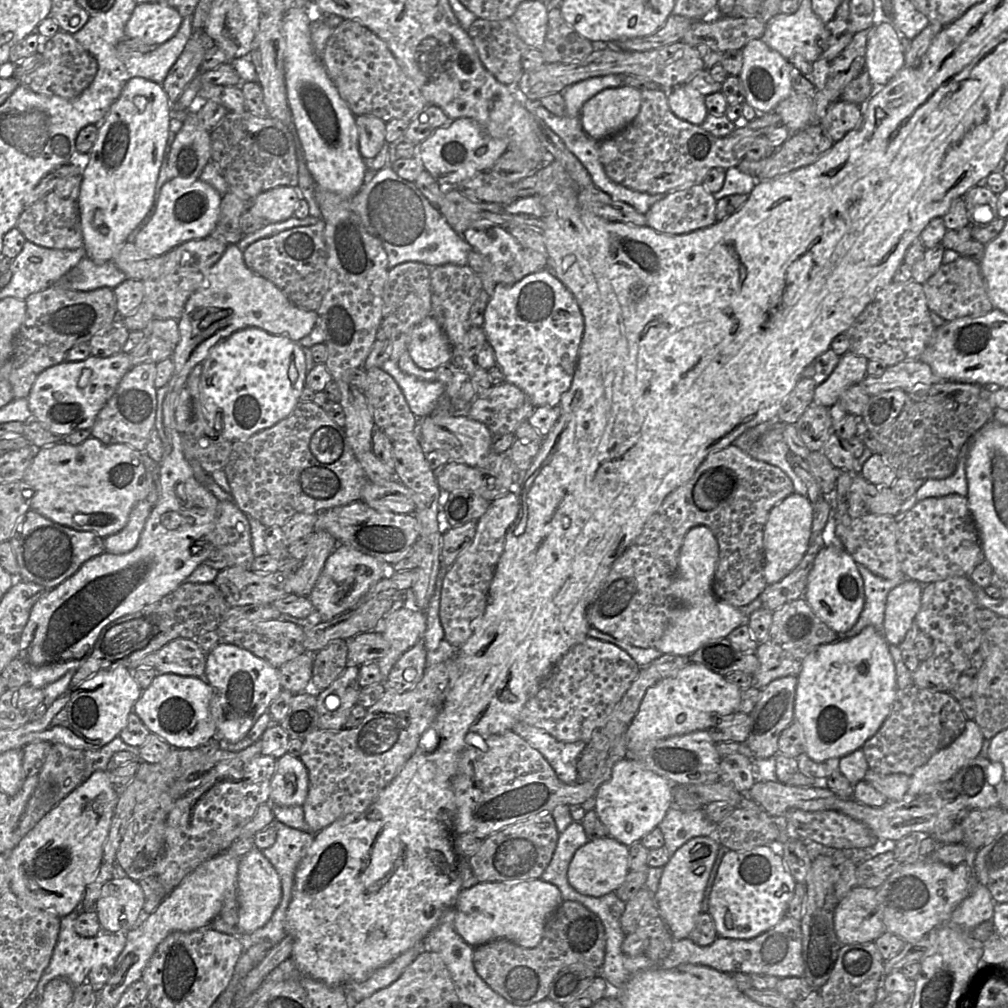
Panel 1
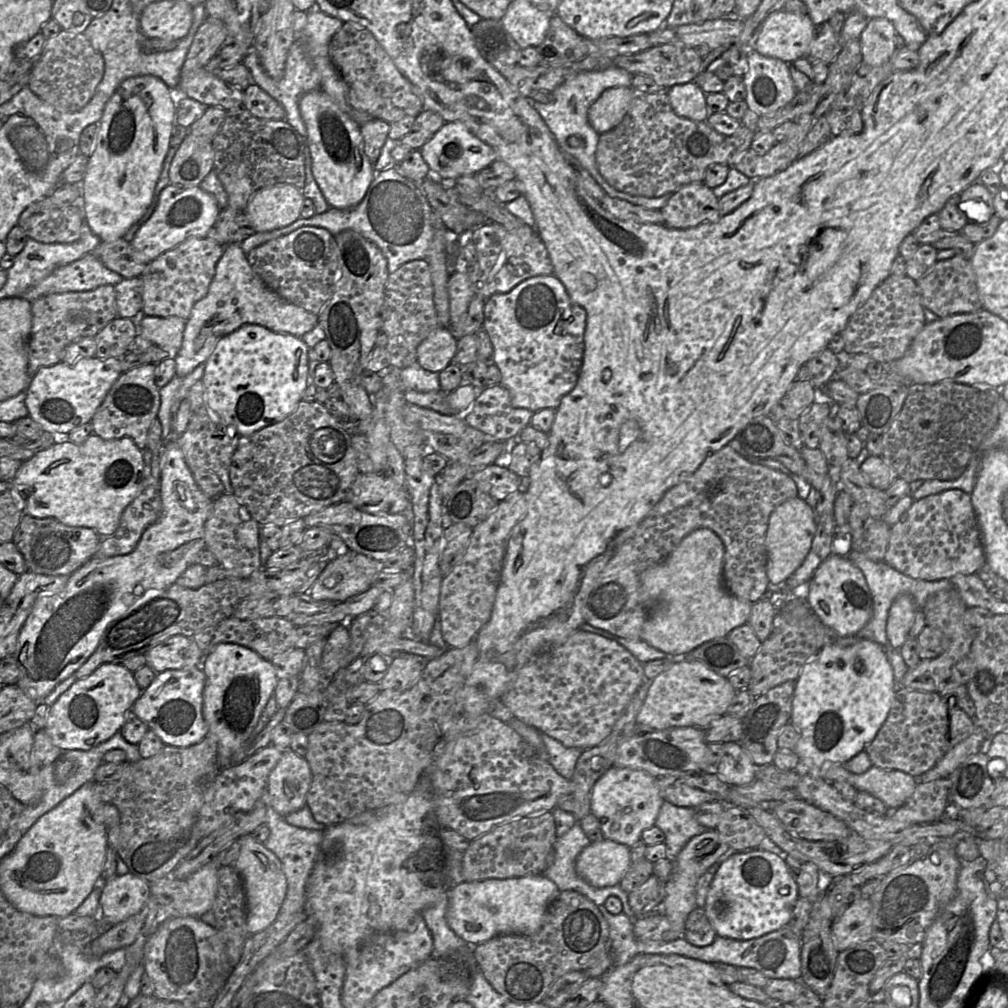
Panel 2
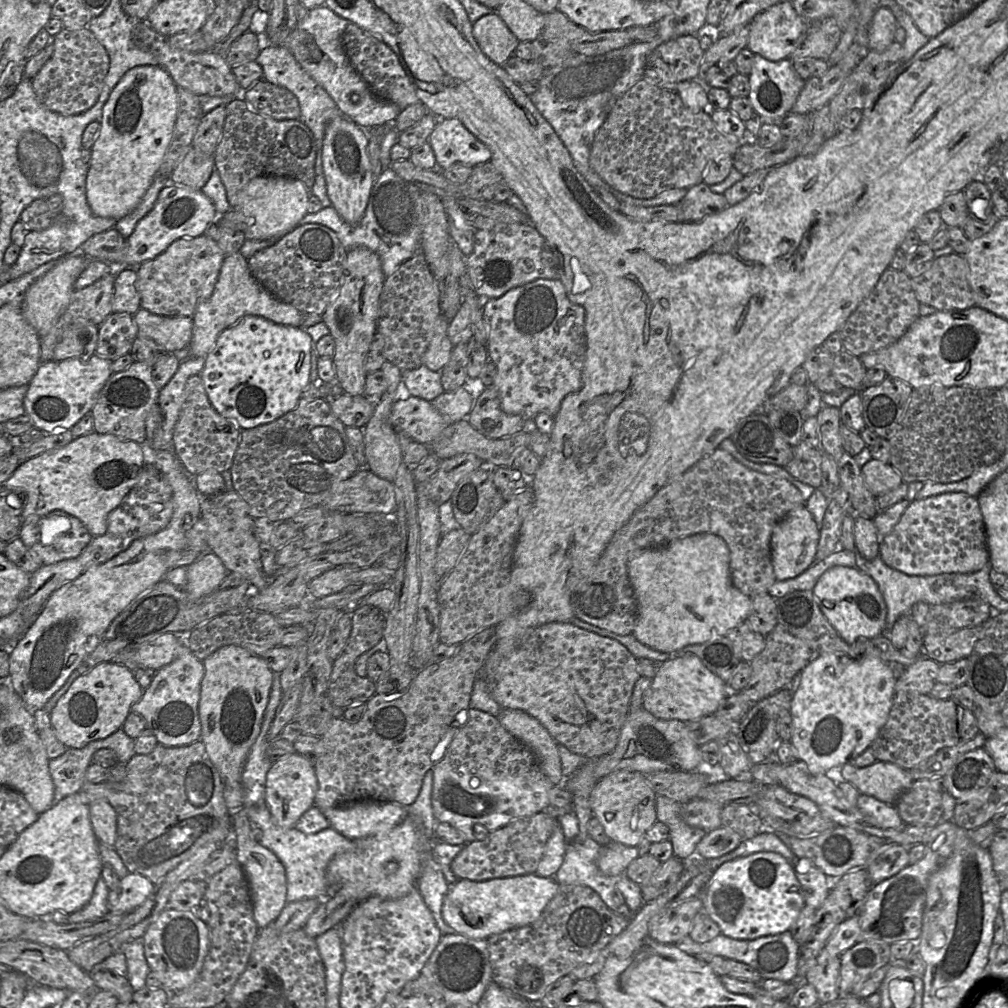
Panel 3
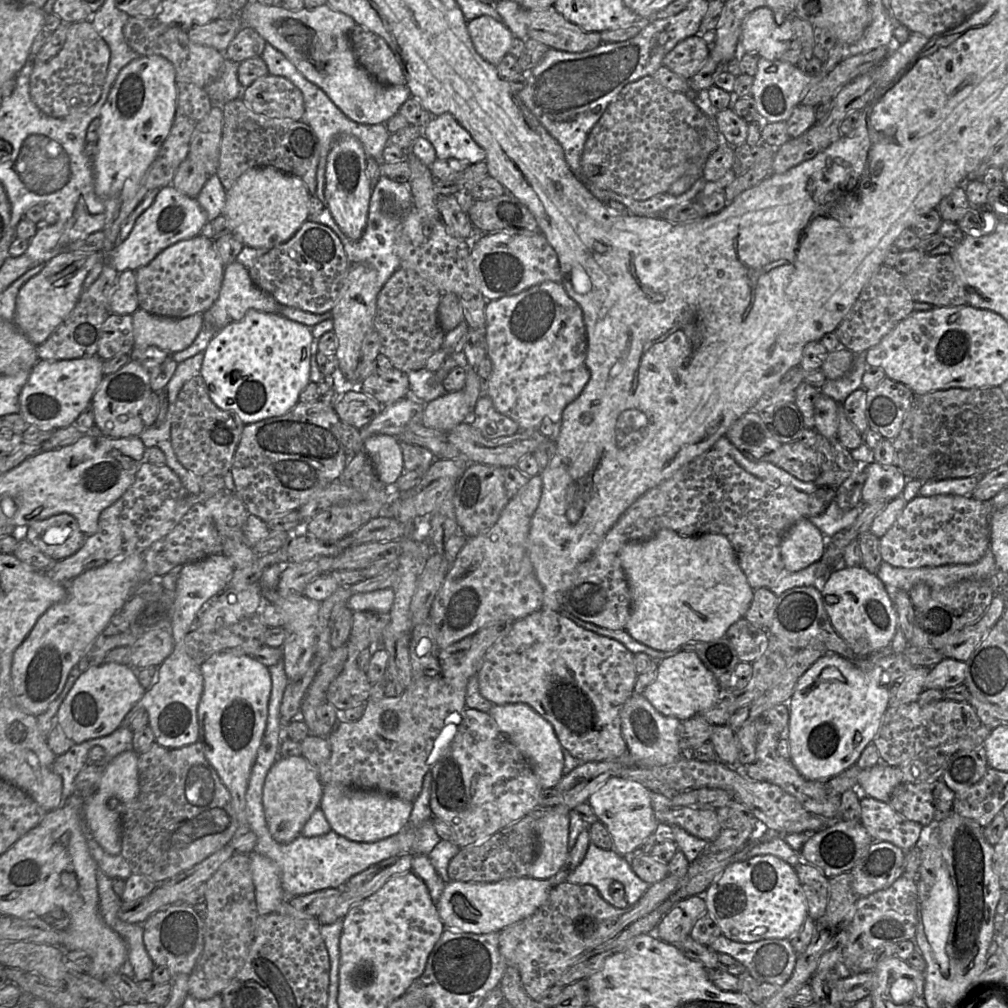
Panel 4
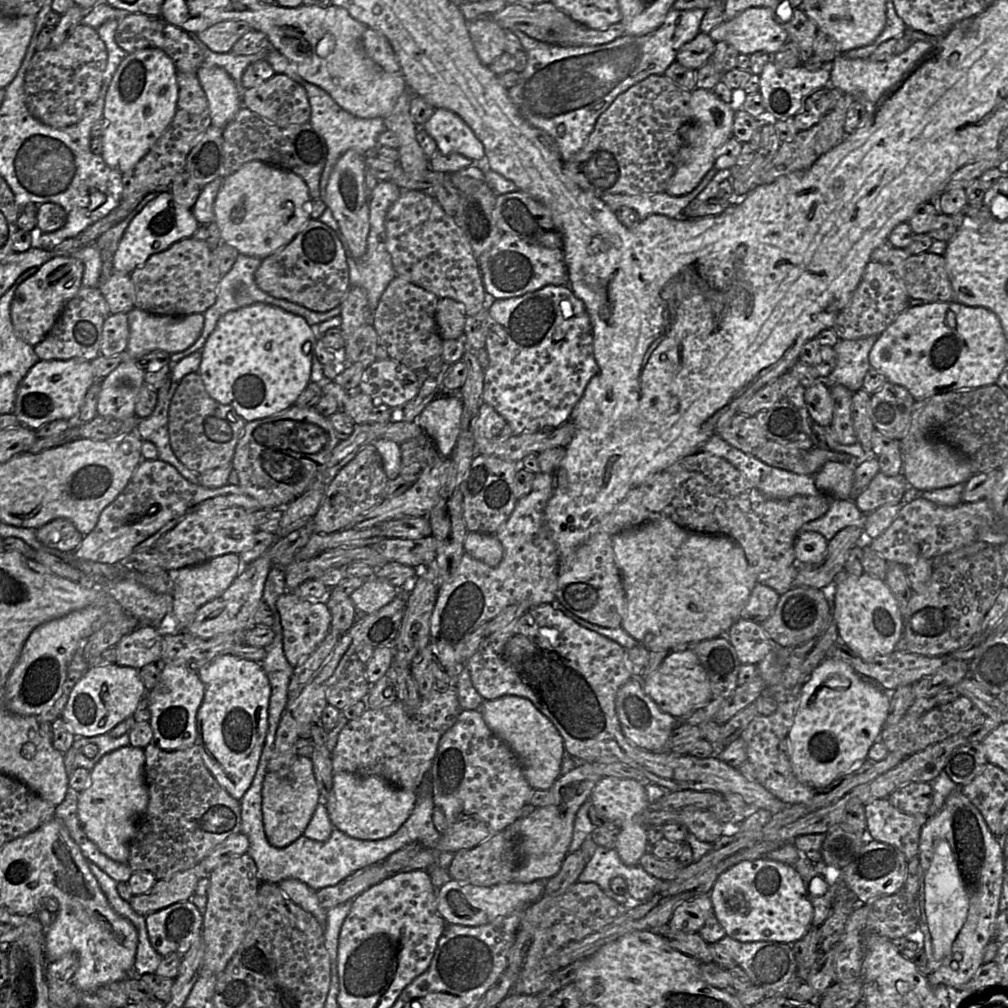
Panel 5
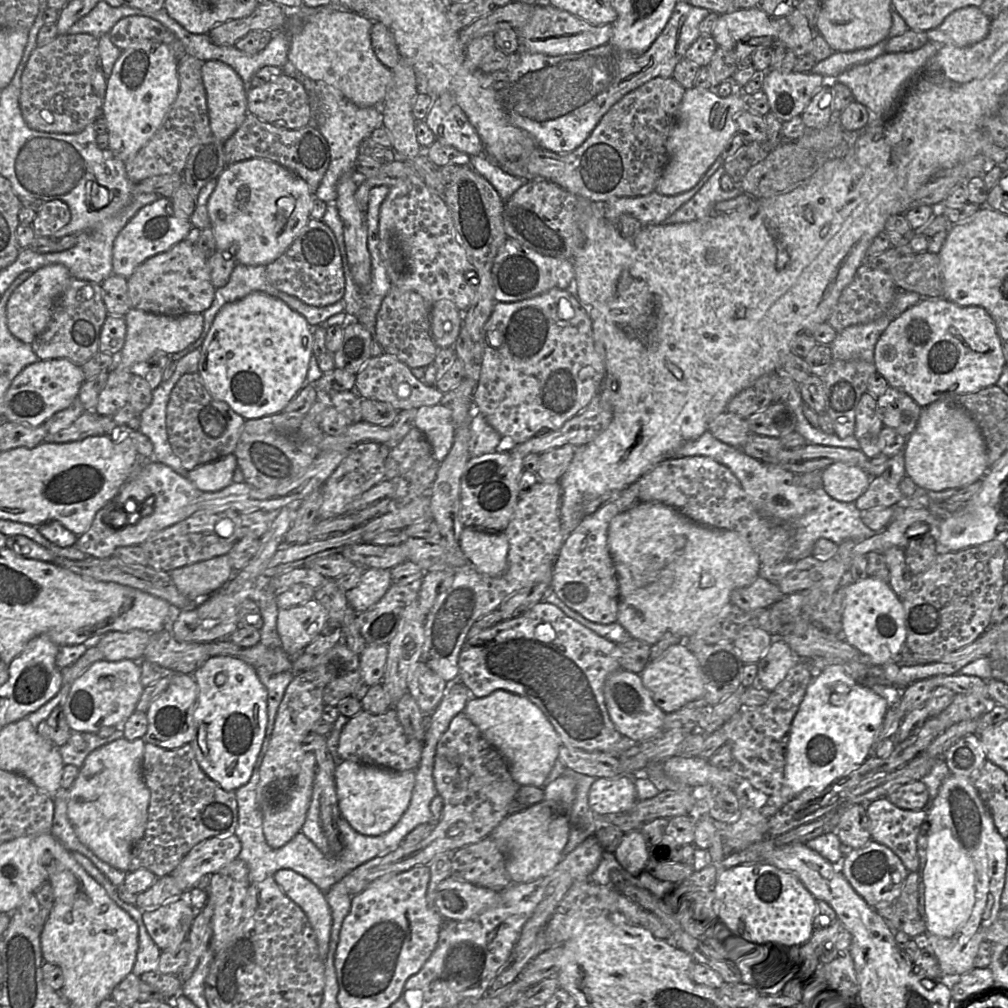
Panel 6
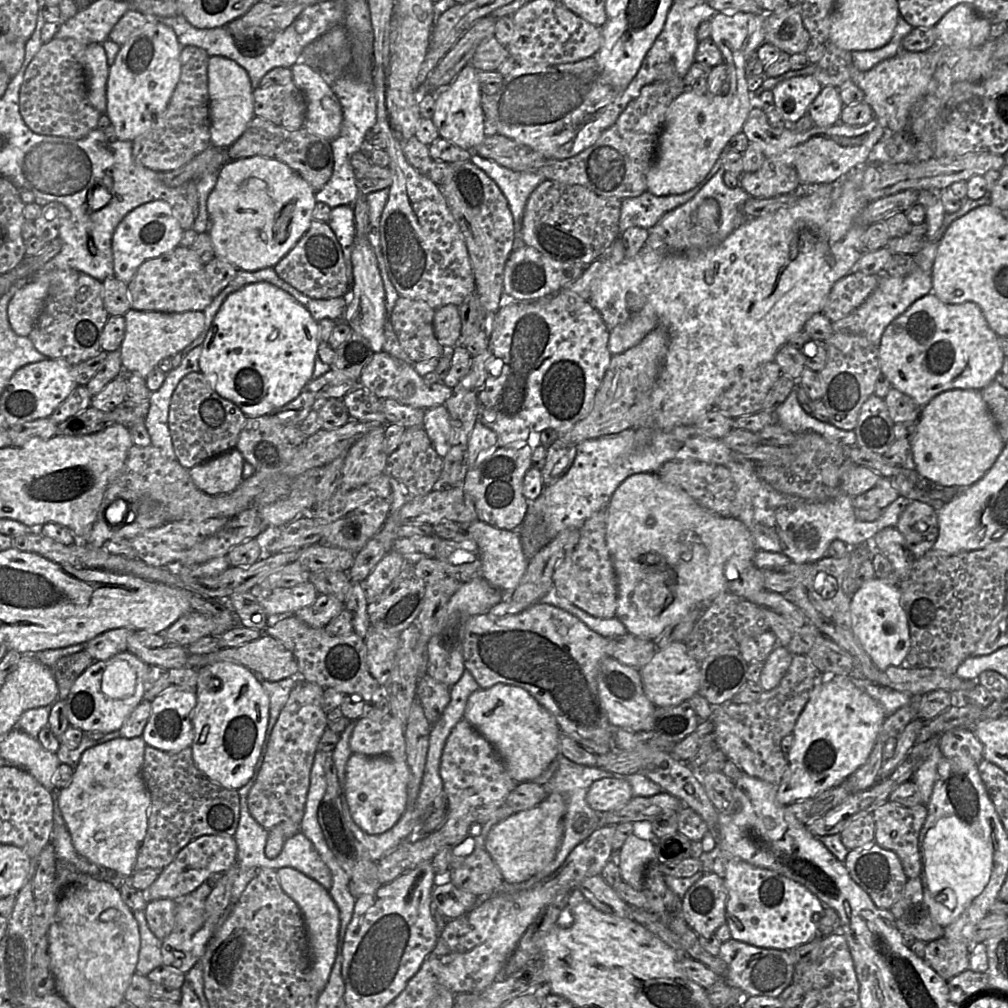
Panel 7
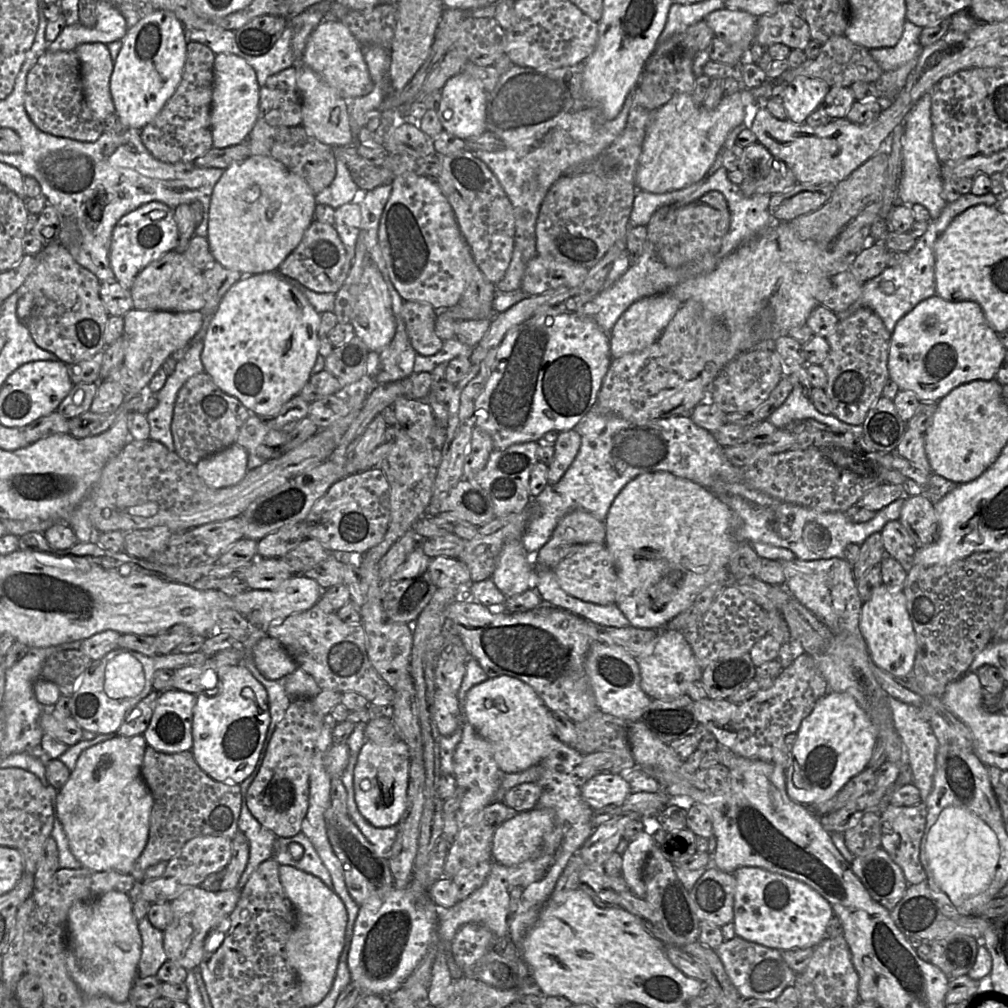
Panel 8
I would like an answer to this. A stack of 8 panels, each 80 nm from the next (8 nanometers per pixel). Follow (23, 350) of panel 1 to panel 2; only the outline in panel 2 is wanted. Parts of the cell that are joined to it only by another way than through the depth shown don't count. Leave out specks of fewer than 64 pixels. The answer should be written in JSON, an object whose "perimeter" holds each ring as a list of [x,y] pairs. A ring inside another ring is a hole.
{"perimeter":[[[101,285],[89,291],[68,291],[39,297],[31,303],[32,329],[27,342],[28,374],[33,377],[41,367],[52,366],[63,361],[64,351],[72,342],[93,336],[118,316],[114,285]]]}

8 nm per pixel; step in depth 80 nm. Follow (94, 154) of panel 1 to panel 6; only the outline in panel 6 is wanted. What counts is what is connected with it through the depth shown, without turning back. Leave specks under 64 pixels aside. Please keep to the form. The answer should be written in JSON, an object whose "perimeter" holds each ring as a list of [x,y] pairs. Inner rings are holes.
{"perimeter":[[[145,39],[124,49],[107,80],[103,103],[108,149],[123,162],[132,159],[160,128],[178,92],[178,61],[167,44]]]}

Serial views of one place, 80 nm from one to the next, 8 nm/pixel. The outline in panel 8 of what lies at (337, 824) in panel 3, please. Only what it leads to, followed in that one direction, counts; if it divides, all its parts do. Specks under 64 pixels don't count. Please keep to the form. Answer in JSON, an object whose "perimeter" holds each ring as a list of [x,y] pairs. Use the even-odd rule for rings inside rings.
{"perimeter":[[[397,739],[390,744],[366,740],[354,768],[354,796],[362,816],[374,827],[396,826],[407,807],[410,752],[407,744]]]}

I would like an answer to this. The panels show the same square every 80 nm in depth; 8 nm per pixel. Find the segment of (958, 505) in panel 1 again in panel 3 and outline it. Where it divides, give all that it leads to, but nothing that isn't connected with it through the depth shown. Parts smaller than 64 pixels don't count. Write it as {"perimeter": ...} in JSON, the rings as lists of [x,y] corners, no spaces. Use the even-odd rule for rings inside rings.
{"perimeter":[[[947,492],[914,499],[897,524],[880,538],[879,556],[889,567],[907,575],[971,573],[988,563],[983,516],[977,497]]]}

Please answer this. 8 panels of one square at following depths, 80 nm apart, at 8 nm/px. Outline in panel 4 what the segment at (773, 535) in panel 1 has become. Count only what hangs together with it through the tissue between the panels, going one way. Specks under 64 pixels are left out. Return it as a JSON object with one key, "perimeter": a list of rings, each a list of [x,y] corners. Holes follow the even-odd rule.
{"perimeter":[[[809,518],[798,520],[787,530],[781,542],[785,571],[800,571],[818,562],[823,555],[825,544],[826,538]]]}

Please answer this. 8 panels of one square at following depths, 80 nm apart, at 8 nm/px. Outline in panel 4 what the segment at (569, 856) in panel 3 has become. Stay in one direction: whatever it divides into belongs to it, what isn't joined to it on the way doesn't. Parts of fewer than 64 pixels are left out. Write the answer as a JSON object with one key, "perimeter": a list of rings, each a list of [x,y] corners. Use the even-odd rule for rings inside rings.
{"perimeter":[[[590,842],[581,864],[567,877],[572,884],[590,884],[596,887],[602,898],[613,905],[610,885],[619,881],[625,888],[629,906],[635,905],[650,887],[632,870],[630,863],[614,849],[606,850]]]}

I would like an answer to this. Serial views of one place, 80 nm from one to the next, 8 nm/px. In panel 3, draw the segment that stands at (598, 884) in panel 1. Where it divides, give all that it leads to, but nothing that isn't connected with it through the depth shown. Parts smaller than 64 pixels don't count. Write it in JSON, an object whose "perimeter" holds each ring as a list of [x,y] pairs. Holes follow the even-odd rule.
{"perimeter":[[[611,841],[601,846],[597,866],[605,875],[616,876],[625,872],[628,865],[638,857],[637,846],[627,846]]]}

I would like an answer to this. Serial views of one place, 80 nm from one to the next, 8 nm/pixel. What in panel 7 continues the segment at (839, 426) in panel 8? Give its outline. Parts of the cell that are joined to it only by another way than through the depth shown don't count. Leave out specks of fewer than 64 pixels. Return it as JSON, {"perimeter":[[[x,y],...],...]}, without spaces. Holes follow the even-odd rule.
{"perimeter":[[[791,391],[787,399],[775,410],[777,423],[793,432],[816,432],[829,439],[834,439],[844,445],[856,446],[855,431],[841,430],[831,423],[824,423],[806,413],[797,398],[797,391]]]}

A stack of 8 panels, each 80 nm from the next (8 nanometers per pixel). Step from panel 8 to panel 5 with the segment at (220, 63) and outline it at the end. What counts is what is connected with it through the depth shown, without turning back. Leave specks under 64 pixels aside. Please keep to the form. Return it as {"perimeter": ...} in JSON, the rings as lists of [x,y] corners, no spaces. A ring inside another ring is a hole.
{"perimeter":[[[201,66],[197,77],[209,101],[212,125],[224,129],[243,106],[235,82],[218,66]]]}

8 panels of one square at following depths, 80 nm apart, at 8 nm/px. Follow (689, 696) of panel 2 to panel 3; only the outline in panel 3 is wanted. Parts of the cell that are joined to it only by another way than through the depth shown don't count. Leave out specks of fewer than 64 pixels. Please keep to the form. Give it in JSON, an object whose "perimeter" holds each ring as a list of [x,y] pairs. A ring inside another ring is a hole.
{"perimeter":[[[688,653],[660,663],[656,675],[645,691],[643,708],[658,719],[689,722],[713,715],[728,692],[727,684],[720,677],[711,672],[698,656]]]}

